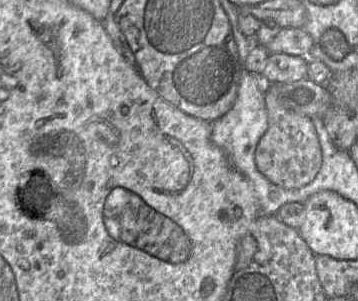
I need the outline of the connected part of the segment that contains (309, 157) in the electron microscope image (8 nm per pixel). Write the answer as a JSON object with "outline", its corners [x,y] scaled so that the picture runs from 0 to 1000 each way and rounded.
{"outline":[[[771,279],[740,282],[749,429],[726,458],[712,502],[715,555],[760,608],[830,628],[866,608],[899,545],[899,502],[883,425],[866,389],[793,359],[774,316]]]}

